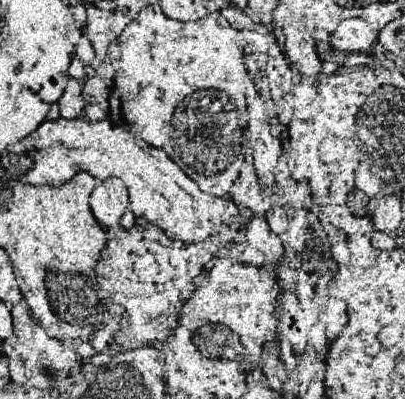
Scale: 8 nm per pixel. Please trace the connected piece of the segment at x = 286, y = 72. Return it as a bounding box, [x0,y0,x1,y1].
[267,43,293,99]

